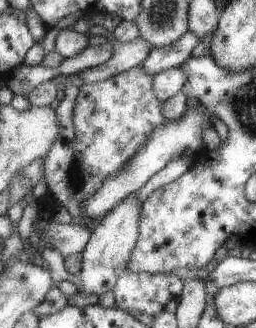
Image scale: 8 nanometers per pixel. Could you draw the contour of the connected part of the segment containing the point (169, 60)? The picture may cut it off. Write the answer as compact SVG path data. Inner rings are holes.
M189 30L177 43L162 48L154 48L142 66L154 77L162 71L184 66L191 58L192 51L198 47L201 38Z

